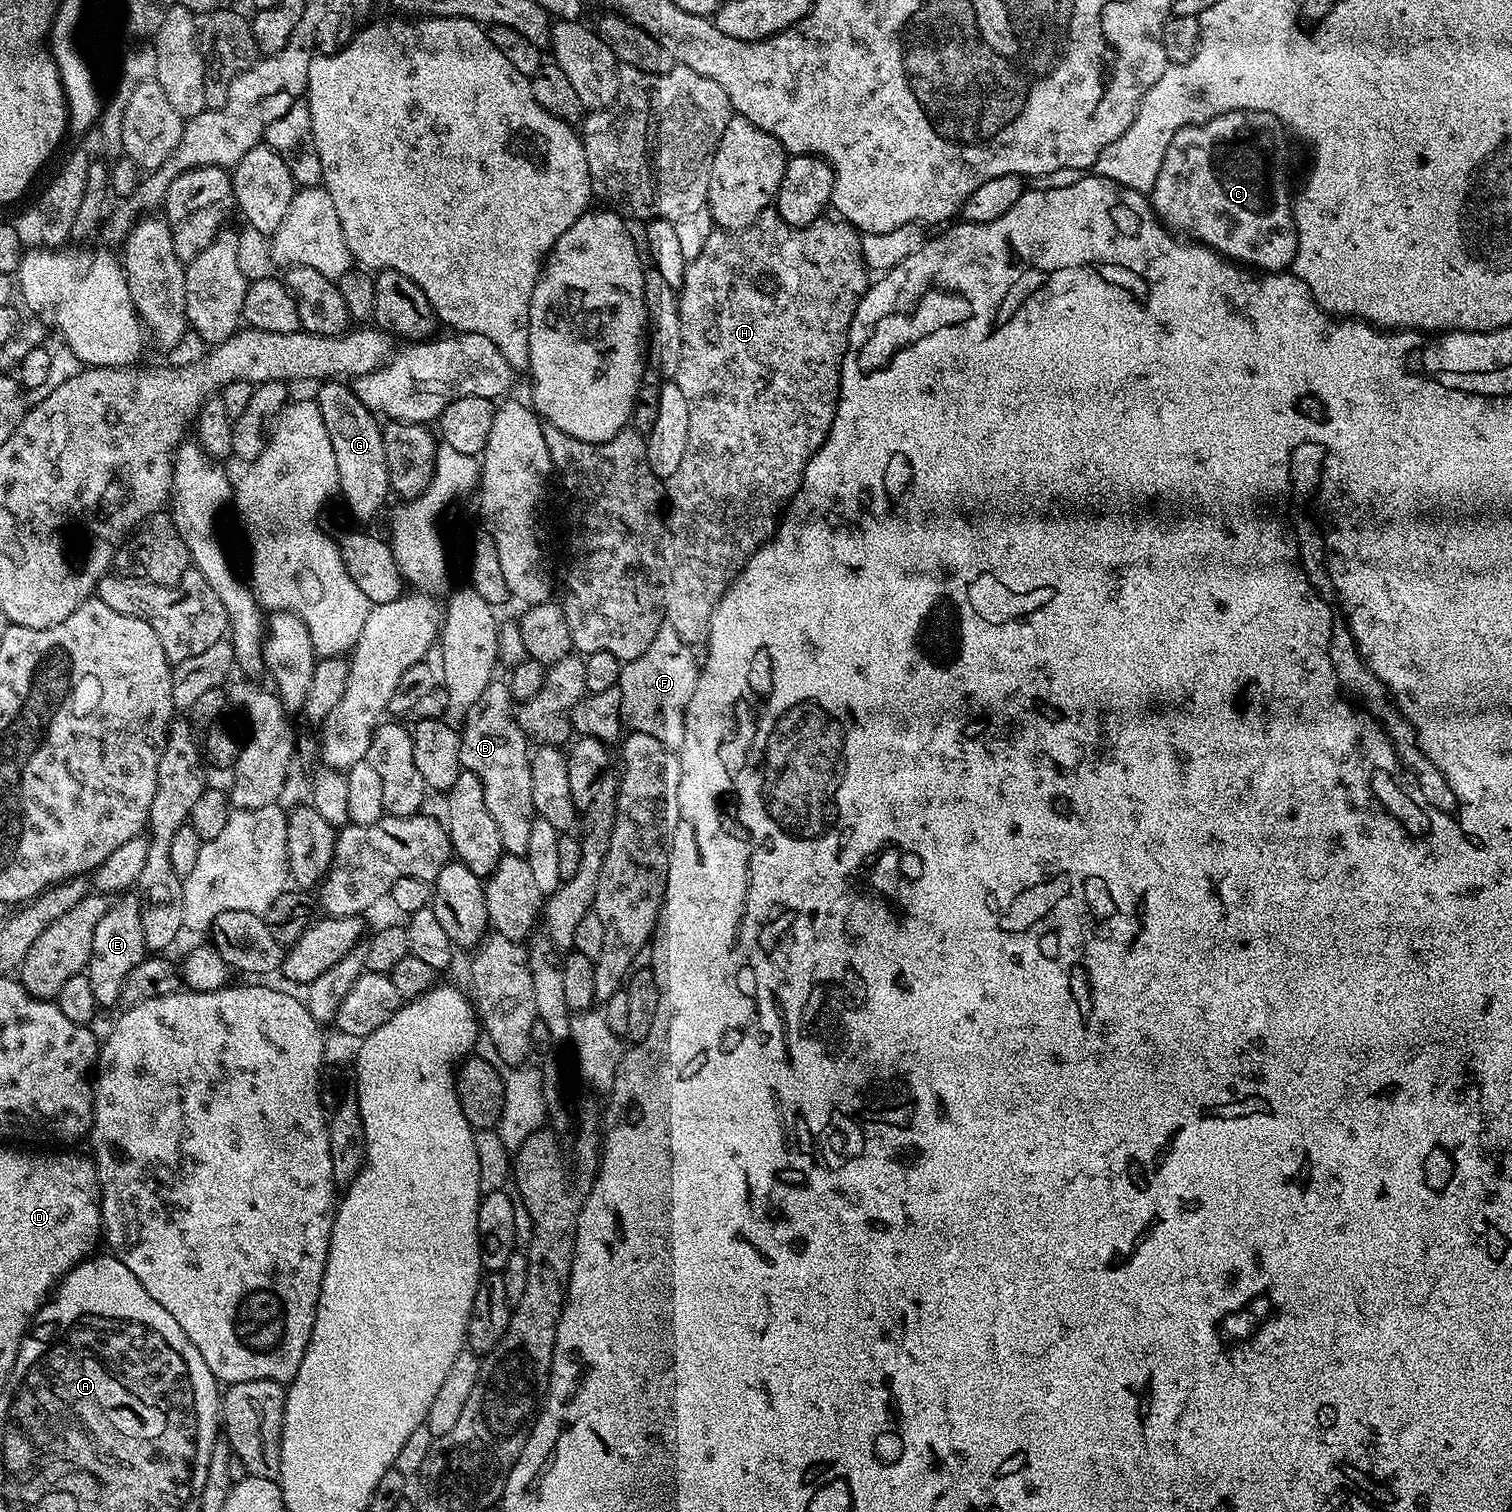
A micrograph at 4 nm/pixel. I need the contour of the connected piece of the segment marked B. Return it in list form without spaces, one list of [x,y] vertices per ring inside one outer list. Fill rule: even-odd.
[[[493,680],[488,683],[486,689],[482,690],[481,697],[470,706],[460,725],[459,760],[465,771],[474,774],[478,782],[482,782],[482,790],[486,794],[486,810],[490,810],[490,818],[494,818],[494,823],[498,826],[498,835],[502,838],[505,853],[526,857],[526,846],[530,846],[530,826],[534,819],[530,790],[530,744],[517,724],[515,709],[515,701],[505,681]]]

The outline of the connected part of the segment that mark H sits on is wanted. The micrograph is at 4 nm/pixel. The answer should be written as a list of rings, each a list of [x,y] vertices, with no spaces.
[[[765,210],[754,224],[738,229],[736,232],[713,230],[710,238],[706,238],[706,246],[702,246],[702,254],[688,261],[688,269],[684,275],[684,284],[678,289],[680,297],[680,317],[682,318],[682,362],[678,362],[675,383],[682,390],[682,395],[688,399],[690,406],[690,434],[686,438],[686,455],[678,470],[666,477],[666,536],[672,539],[670,548],[670,567],[668,570],[668,587],[664,589],[663,619],[675,630],[678,638],[687,644],[696,646],[698,642],[707,641],[708,623],[716,609],[716,603],[724,597],[728,585],[736,579],[744,564],[756,551],[769,540],[777,531],[778,521],[792,497],[800,491],[800,483],[804,477],[810,458],[824,444],[829,430],[836,417],[836,403],[840,400],[840,371],[844,365],[844,352],[848,349],[848,331],[860,305],[860,299],[867,294],[870,287],[870,269],[863,258],[861,233],[855,232],[852,242],[838,244],[834,248],[834,258],[830,264],[824,260],[824,232],[820,238],[816,236],[816,227],[807,224],[805,228],[792,228],[775,210]]]

